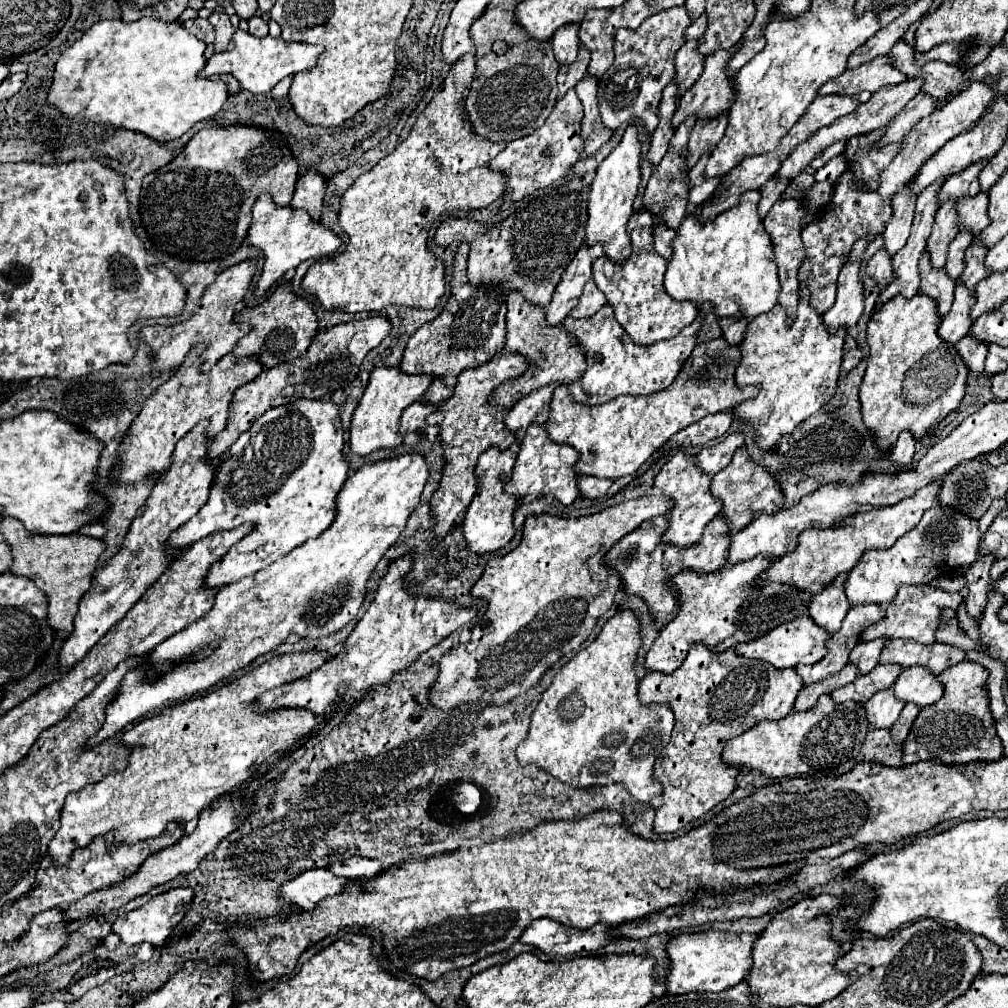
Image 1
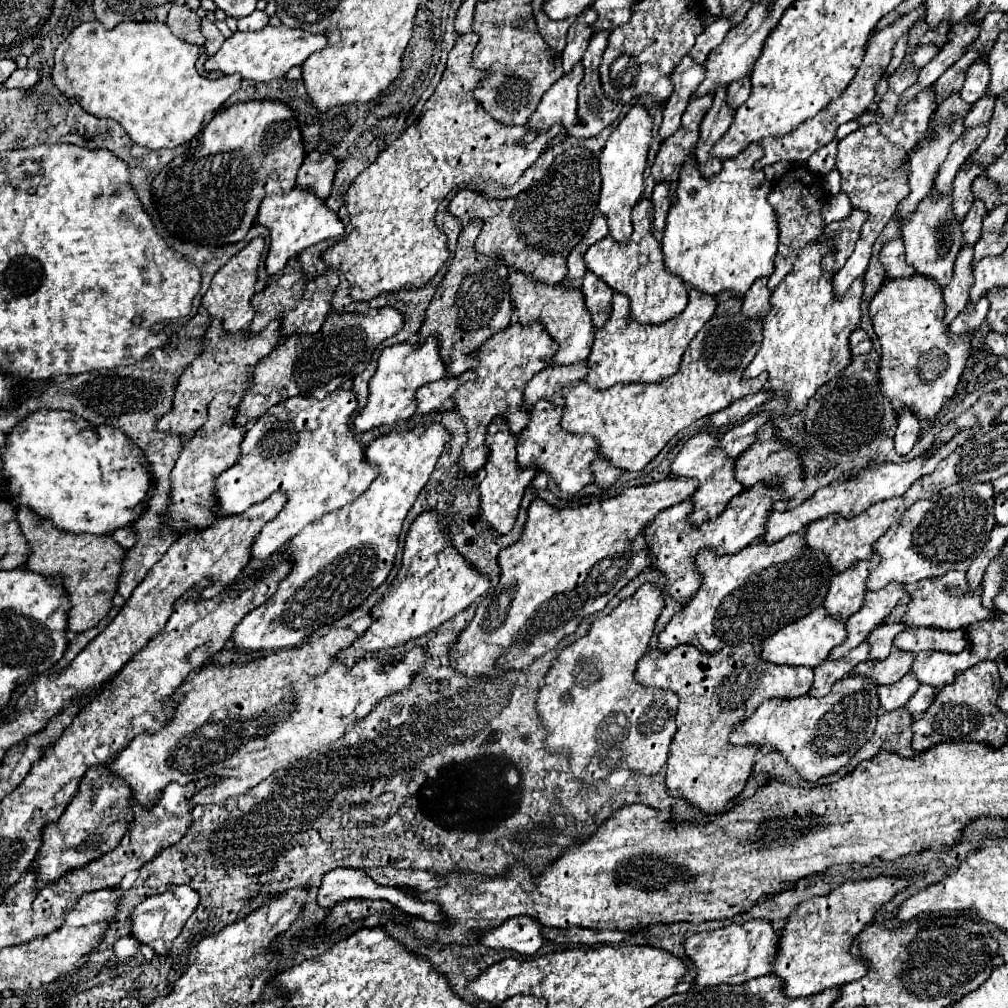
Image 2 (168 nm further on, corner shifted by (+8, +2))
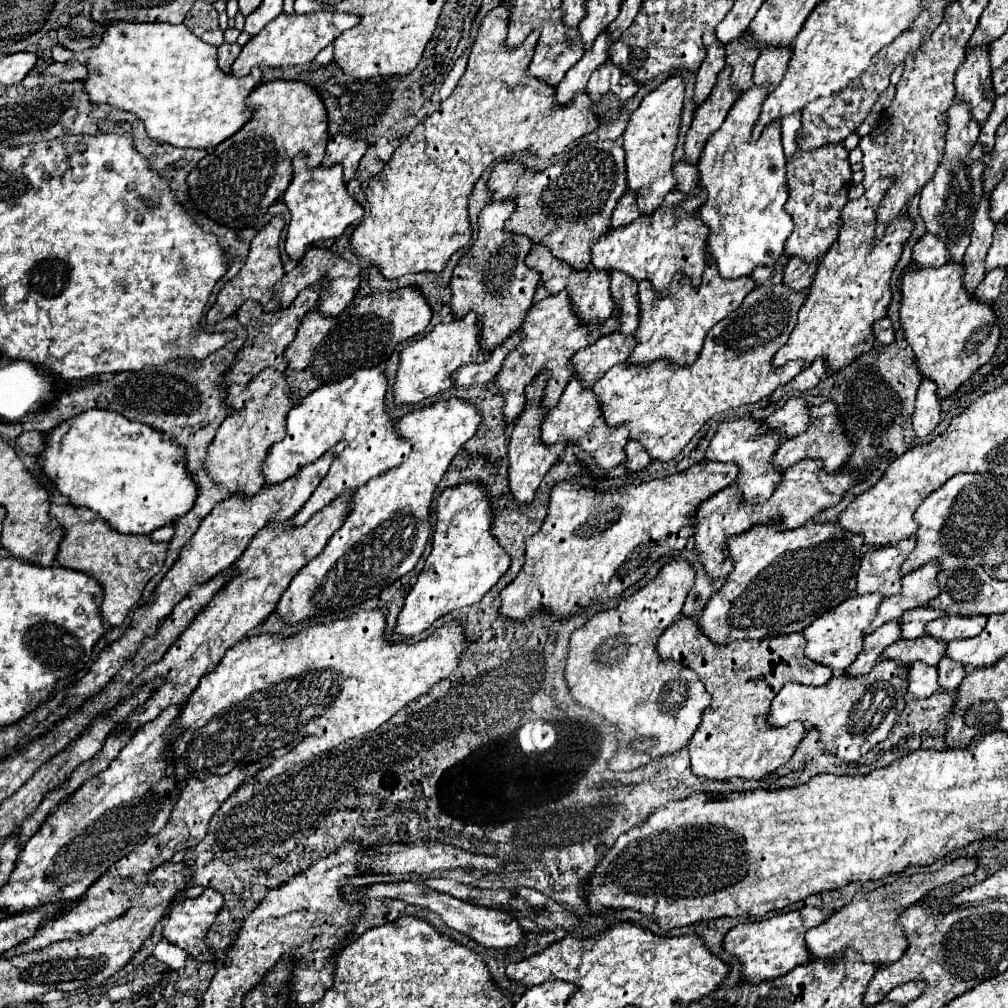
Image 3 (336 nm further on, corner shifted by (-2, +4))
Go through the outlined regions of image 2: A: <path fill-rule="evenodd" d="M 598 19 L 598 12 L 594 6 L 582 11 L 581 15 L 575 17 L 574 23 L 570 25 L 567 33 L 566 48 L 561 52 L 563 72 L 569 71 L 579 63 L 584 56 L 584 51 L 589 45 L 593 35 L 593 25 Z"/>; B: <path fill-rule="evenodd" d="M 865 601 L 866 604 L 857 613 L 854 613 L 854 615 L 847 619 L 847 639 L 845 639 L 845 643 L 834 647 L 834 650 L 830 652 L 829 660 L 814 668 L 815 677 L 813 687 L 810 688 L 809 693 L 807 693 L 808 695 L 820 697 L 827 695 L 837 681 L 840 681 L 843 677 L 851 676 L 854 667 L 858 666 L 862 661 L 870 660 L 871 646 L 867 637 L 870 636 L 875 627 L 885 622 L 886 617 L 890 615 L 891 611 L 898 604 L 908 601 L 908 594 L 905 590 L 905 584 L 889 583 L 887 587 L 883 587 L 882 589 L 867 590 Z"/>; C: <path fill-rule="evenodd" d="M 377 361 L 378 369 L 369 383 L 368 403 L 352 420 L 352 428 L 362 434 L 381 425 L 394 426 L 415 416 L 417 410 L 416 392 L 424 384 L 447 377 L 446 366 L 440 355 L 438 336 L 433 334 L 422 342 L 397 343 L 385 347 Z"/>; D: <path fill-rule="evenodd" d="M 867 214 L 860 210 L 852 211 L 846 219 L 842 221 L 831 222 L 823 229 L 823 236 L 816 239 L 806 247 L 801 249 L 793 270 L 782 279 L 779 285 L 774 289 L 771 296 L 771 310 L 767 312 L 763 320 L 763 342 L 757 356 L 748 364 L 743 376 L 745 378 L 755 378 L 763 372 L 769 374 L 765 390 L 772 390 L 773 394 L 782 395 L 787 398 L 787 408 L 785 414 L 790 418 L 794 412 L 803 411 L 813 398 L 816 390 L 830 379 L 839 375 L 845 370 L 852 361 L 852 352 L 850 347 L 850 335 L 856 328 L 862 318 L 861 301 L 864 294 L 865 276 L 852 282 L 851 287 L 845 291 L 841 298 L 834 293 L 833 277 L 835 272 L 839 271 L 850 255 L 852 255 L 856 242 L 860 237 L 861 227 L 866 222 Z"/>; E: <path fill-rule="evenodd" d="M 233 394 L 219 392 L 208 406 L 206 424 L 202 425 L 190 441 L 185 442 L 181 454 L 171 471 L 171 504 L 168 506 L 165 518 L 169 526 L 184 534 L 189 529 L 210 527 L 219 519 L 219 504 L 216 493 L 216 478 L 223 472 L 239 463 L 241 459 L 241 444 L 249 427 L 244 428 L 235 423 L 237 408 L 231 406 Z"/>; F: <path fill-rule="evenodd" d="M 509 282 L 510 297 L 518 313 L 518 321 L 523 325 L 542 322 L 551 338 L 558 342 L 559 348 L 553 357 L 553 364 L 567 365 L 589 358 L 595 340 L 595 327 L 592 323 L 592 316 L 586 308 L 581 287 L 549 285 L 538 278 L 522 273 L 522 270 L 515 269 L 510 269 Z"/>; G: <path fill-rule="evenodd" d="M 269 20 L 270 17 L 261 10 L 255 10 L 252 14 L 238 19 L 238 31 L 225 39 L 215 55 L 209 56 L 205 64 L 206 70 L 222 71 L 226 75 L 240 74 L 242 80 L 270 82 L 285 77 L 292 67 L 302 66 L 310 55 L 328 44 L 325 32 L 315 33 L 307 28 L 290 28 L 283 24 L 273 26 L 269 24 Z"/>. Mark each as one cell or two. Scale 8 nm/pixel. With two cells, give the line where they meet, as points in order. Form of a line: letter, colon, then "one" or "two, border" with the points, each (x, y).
A: one
B: two, border (866, 640), (864, 639), (842, 656), (829, 660)
C: one
D: two, border (823, 237), (832, 243), (835, 252), (827, 254), (821, 265), (834, 272)
E: one
F: one
G: two, border (268, 24), (257, 30), (238, 31)

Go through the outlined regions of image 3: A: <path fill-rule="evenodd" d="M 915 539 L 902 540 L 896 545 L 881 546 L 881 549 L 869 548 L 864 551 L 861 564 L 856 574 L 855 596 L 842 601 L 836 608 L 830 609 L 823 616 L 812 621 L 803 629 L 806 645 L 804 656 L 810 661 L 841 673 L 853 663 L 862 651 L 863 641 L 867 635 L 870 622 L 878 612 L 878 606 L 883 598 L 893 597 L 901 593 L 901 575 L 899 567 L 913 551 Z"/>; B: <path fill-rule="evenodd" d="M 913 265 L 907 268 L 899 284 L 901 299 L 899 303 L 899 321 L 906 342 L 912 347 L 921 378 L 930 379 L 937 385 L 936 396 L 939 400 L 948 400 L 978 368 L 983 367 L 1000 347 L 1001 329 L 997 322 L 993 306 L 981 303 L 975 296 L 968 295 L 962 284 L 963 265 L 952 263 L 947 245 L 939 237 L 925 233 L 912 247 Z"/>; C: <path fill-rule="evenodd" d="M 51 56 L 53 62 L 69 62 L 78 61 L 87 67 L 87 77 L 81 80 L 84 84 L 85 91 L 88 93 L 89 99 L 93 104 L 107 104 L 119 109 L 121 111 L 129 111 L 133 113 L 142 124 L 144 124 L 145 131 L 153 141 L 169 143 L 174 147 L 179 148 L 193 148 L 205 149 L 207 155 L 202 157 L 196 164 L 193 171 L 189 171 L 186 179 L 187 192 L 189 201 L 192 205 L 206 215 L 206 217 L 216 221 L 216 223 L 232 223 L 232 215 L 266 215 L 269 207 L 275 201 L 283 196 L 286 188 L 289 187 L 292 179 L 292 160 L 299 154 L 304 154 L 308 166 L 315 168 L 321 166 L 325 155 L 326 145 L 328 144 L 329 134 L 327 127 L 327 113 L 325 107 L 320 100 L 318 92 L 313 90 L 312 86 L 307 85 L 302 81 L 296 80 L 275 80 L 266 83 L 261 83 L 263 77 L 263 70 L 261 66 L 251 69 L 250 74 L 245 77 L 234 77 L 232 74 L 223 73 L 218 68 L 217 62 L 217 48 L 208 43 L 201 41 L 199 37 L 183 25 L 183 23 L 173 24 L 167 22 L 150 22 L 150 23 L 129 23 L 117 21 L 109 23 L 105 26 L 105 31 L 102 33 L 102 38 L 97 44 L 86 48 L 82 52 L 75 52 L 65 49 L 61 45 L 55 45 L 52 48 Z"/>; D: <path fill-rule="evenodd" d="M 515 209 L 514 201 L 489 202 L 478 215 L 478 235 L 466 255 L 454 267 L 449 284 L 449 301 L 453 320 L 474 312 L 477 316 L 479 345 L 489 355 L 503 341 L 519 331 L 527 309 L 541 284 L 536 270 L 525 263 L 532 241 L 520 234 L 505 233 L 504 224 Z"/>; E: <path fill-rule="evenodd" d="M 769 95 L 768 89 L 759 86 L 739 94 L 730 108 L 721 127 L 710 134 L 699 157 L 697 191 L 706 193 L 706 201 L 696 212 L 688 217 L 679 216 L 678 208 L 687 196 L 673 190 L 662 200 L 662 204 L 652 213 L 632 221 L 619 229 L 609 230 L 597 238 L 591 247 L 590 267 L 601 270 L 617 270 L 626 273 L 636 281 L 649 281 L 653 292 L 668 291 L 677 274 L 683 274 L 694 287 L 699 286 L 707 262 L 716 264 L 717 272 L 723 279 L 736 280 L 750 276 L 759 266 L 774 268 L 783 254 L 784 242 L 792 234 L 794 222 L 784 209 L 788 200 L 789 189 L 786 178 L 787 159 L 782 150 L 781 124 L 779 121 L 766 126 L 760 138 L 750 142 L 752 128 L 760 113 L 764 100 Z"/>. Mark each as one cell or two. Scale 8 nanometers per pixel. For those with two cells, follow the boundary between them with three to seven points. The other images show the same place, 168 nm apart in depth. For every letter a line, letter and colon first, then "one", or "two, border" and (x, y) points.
A: two, border (856, 595), (878, 593), (882, 598)
B: two, border (949, 261), (936, 267), (922, 268), (913, 265)
C: two, border (261, 83), (244, 101), (249, 118), (235, 132), (208, 151)
D: one
E: two, border (696, 211), (696, 216), (707, 229), (704, 236), (704, 249), (708, 260)

